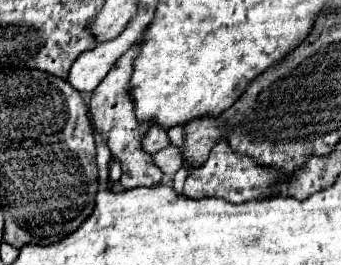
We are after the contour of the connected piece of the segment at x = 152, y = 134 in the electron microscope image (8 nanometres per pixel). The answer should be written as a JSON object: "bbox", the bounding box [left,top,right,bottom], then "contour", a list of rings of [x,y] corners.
{"bbox":[141,125,169,153],"contour":[[[151,125],[149,131],[145,133],[141,145],[143,145],[143,151],[145,153],[157,153],[157,151],[165,149],[169,145],[167,131],[163,127],[159,127],[159,125]]]}

